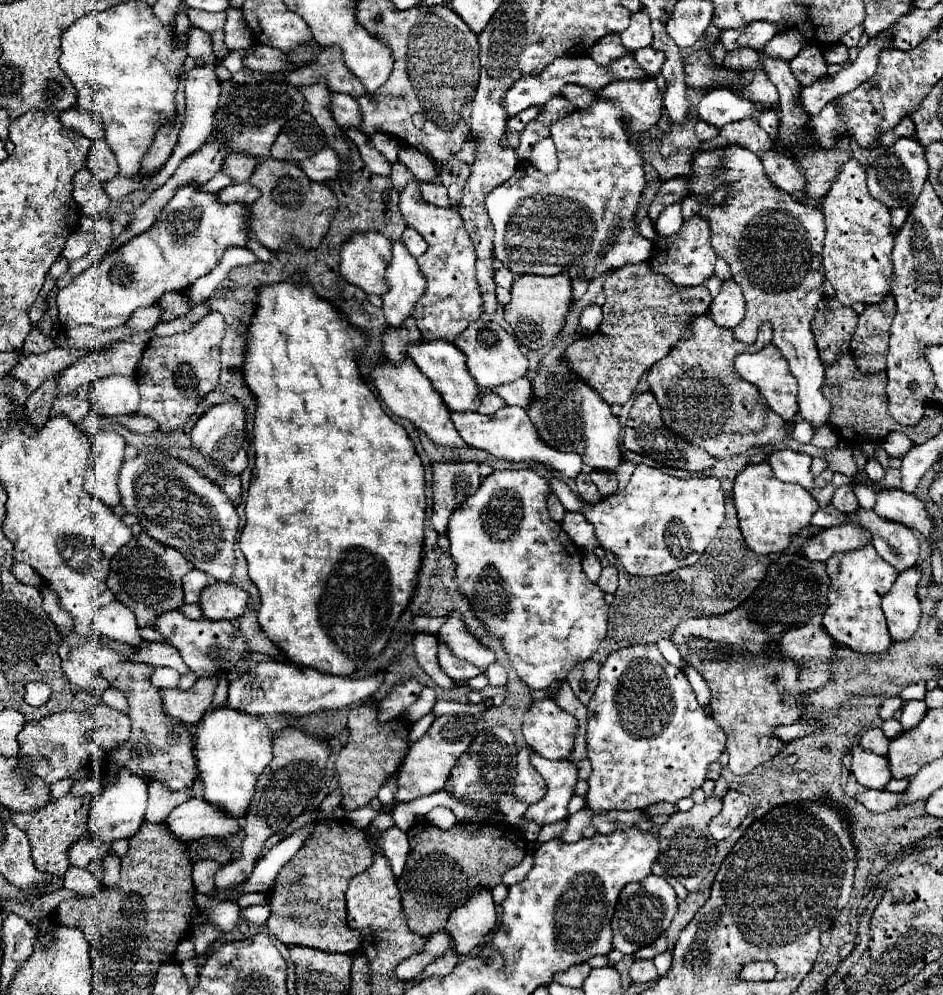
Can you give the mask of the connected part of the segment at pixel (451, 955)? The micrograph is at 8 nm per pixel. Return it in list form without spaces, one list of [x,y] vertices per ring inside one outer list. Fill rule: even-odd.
[[[447,951],[441,959],[437,959],[435,963],[431,963],[417,979],[425,979],[425,977],[431,977],[431,975],[437,975],[437,977],[443,977],[443,975],[447,975],[447,973],[451,973],[453,971],[453,967],[457,965],[457,955],[455,955],[455,951]]]

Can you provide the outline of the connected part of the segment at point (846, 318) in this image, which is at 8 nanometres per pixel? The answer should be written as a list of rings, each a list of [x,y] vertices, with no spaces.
[[[823,297],[819,301],[811,329],[825,367],[831,367],[839,355],[845,355],[849,351],[855,327],[857,313],[851,307],[839,303],[837,297]]]

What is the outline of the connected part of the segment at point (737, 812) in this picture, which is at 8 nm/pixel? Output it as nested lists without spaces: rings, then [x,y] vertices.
[[[729,789],[727,795],[723,797],[723,811],[709,823],[709,833],[713,835],[713,839],[715,841],[727,839],[733,833],[733,829],[741,825],[747,811],[749,811],[749,797]]]

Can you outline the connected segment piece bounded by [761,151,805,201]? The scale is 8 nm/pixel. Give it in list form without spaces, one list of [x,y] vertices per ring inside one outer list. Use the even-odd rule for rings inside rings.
[[[767,151],[761,155],[763,161],[763,169],[767,173],[767,177],[783,191],[795,195],[799,201],[803,199],[803,187],[805,187],[805,177],[803,173],[797,169],[797,165],[793,163],[791,157],[785,155],[775,155],[775,151]]]

